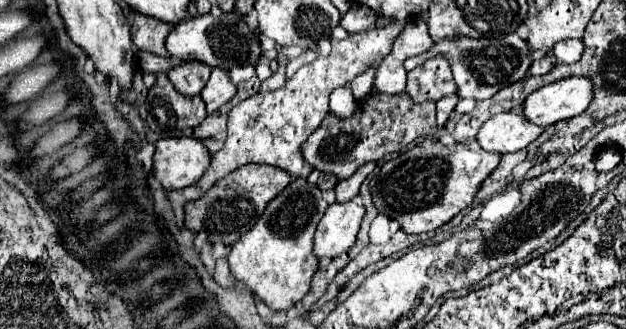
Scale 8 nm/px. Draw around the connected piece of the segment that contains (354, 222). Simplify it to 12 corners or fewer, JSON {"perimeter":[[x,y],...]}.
{"perimeter":[[358,200],[328,206],[314,234],[314,256],[336,258],[356,240]]}

